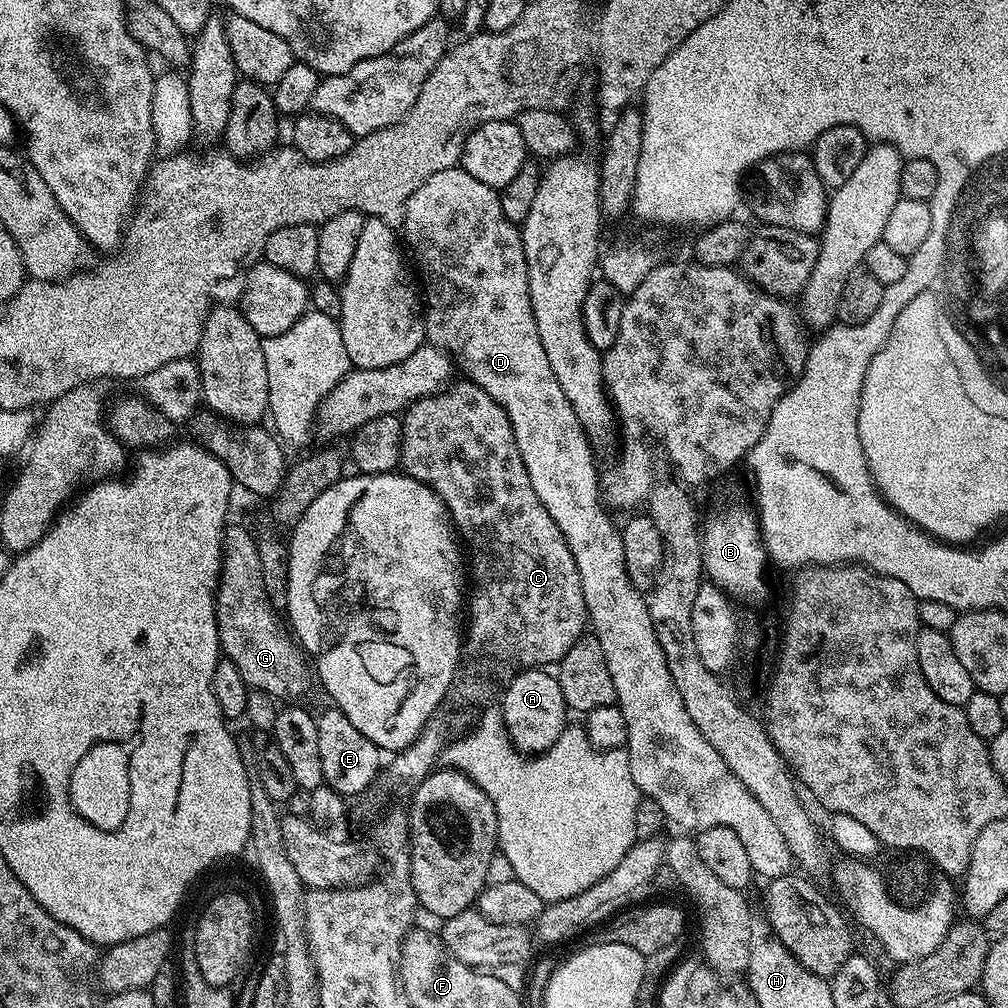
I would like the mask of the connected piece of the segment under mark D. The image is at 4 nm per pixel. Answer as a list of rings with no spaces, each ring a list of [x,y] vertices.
[[[459,166],[438,170],[438,174],[426,178],[426,182],[422,182],[422,186],[418,186],[418,190],[414,190],[414,194],[410,194],[404,211],[402,240],[406,248],[406,243],[408,243],[407,251],[409,253],[412,251],[416,255],[416,264],[420,267],[422,315],[427,343],[447,352],[458,365],[459,371],[460,368],[464,371],[463,375],[467,379],[477,384],[482,390],[486,390],[486,394],[490,394],[490,398],[494,398],[494,402],[498,402],[498,406],[502,406],[502,410],[506,410],[506,414],[510,418],[510,426],[514,430],[514,440],[518,442],[518,454],[522,454],[522,462],[526,466],[526,474],[530,474],[530,484],[534,486],[534,494],[538,494],[542,506],[546,506],[546,510],[550,510],[550,518],[554,518],[554,522],[558,522],[558,530],[562,530],[562,534],[566,538],[566,546],[570,546],[570,554],[574,554],[574,562],[578,566],[578,578],[582,578],[582,594],[586,598],[590,632],[591,635],[598,638],[598,642],[602,642],[602,654],[606,654],[606,670],[610,670],[610,678],[614,678],[615,703],[620,705],[622,718],[626,718],[626,730],[628,731],[626,751],[630,762],[630,774],[634,778],[634,782],[644,796],[654,798],[654,802],[658,802],[658,806],[662,806],[665,817],[671,823],[673,820],[680,827],[677,829],[699,830],[710,826],[726,826],[730,830],[734,830],[734,834],[738,834],[738,838],[742,838],[742,842],[746,846],[746,855],[750,857],[750,866],[757,877],[764,876],[765,881],[770,881],[778,879],[779,876],[789,875],[793,871],[794,861],[790,854],[790,846],[786,846],[786,838],[782,838],[778,826],[774,826],[774,822],[770,819],[770,814],[766,814],[766,810],[762,810],[762,806],[758,806],[758,798],[754,798],[754,794],[750,794],[750,790],[746,790],[746,786],[742,786],[742,782],[738,782],[738,778],[734,778],[730,766],[726,766],[726,762],[722,762],[722,754],[718,754],[718,750],[714,750],[714,746],[710,746],[710,742],[706,742],[706,738],[702,738],[698,726],[694,726],[694,722],[690,722],[690,714],[686,714],[686,706],[682,706],[682,694],[678,694],[678,686],[674,686],[674,678],[670,678],[670,668],[666,666],[666,654],[662,654],[662,646],[658,644],[658,634],[654,634],[654,622],[650,622],[650,610],[645,593],[632,584],[632,578],[626,570],[624,547],[622,546],[623,531],[618,524],[616,528],[615,522],[612,521],[613,513],[602,503],[600,475],[598,467],[596,468],[596,460],[592,457],[593,445],[590,443],[590,437],[584,433],[584,428],[578,422],[570,402],[566,402],[566,394],[562,394],[562,386],[558,386],[558,378],[554,378],[554,370],[550,370],[546,350],[542,350],[542,338],[538,338],[538,326],[534,322],[534,314],[530,306],[526,254],[524,253],[524,243],[520,237],[520,228],[514,222],[510,222],[510,218],[506,218],[506,214],[502,212],[499,191],[486,186],[486,182],[478,182],[478,178],[470,178],[470,174],[466,174],[464,169]]]

